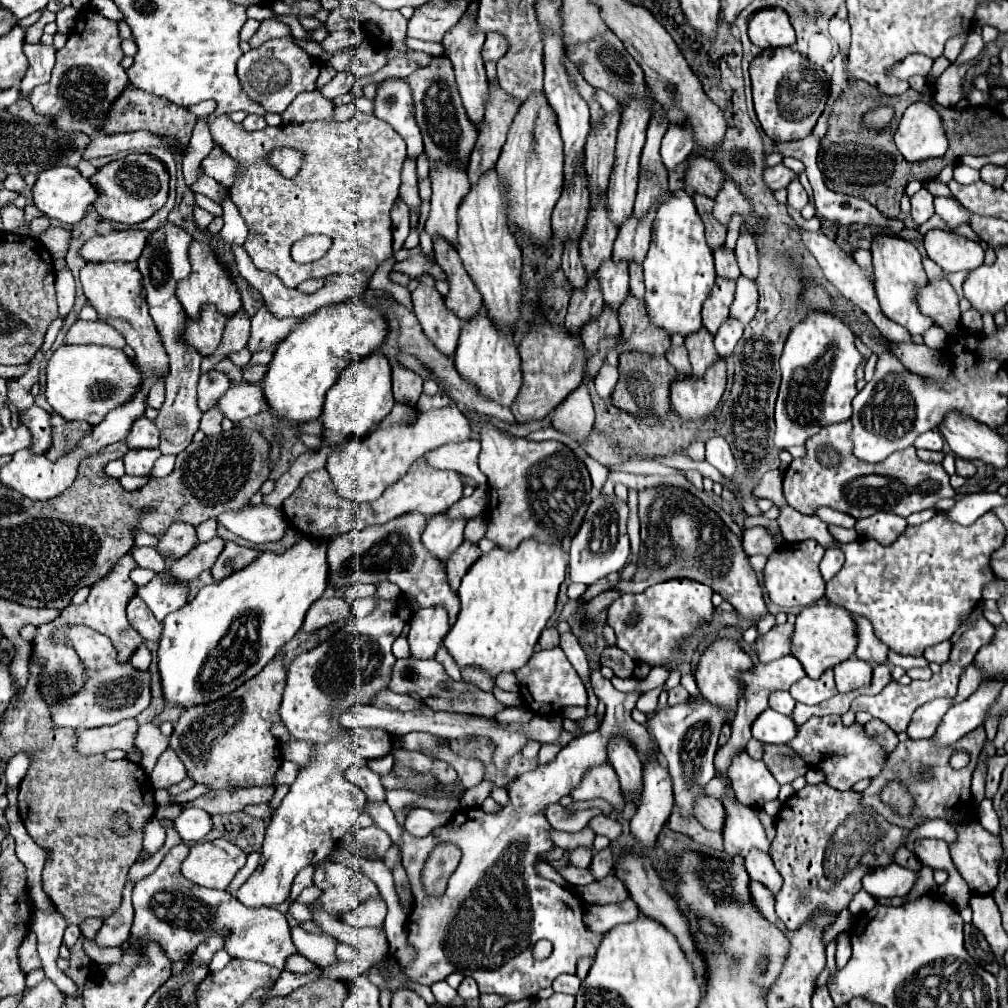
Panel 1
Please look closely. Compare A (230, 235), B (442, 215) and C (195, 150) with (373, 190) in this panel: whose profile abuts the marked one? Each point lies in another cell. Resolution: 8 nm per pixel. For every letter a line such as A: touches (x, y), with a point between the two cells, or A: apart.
A: touches (241, 218)
B: apart
C: touches (211, 136)

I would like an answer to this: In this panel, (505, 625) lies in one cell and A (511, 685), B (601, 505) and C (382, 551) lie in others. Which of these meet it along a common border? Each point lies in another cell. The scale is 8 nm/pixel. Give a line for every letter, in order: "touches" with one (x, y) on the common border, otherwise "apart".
A: touches (503, 674)
B: touches (567, 564)
C: touches (458, 610)

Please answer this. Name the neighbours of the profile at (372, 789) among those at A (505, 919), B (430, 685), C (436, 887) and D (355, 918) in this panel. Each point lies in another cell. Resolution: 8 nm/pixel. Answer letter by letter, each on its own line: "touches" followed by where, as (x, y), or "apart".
A: touches (374, 804)
B: apart
C: apart
D: apart

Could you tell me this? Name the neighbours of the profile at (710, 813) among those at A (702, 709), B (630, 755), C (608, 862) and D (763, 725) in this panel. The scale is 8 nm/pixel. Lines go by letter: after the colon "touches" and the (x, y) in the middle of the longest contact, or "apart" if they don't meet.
A: touches (695, 805)
B: apart
C: apart
D: apart

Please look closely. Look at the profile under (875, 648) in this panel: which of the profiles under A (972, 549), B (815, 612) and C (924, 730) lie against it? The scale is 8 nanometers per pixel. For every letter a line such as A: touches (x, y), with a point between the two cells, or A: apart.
A: touches (873, 630)
B: touches (856, 634)
C: apart

